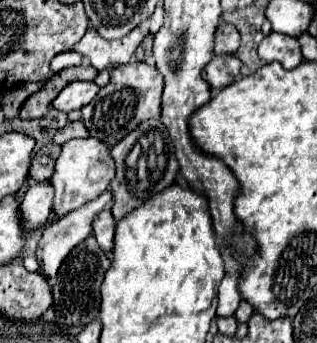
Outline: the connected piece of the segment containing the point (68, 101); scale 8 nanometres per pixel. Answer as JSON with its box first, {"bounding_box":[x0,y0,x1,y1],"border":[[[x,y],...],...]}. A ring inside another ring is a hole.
{"bounding_box":[53,81,99,113],"border":[[[87,81],[87,83],[71,83],[67,85],[53,101],[53,107],[63,111],[63,113],[69,113],[69,111],[75,111],[75,109],[81,109],[85,107],[87,103],[91,103],[91,99],[97,95],[99,87],[93,83],[93,81]]]}

